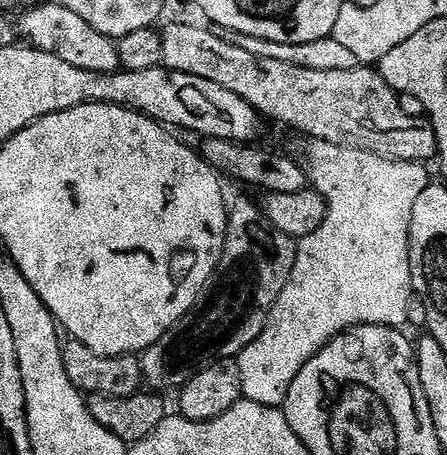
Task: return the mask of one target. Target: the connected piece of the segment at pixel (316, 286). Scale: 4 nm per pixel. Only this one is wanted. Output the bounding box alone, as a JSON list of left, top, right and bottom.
[236,140,431,407]

